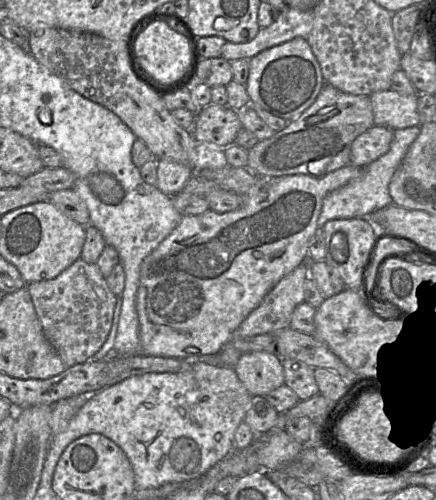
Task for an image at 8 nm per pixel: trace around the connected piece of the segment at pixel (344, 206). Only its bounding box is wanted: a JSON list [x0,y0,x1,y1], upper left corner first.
[318,126,420,227]

